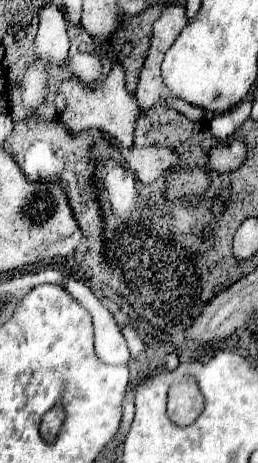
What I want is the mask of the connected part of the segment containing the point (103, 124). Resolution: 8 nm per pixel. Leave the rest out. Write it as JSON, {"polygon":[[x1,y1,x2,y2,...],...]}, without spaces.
{"polygon":[[116,64,109,72,109,76,95,86,87,86,79,82,75,76,63,80,63,84,59,86,59,94,55,98,55,106,57,106,57,118,65,124,69,132,97,128,101,132,111,134,111,138,115,138,123,146,133,144,133,132,135,132,137,116,141,108,137,108,135,96,129,94,125,88,125,74,120,64]]}

